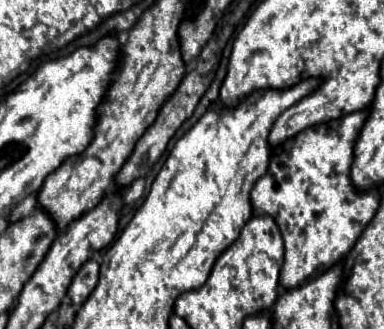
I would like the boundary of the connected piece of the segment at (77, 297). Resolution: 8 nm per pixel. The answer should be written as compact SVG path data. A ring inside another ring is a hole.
M89 259L73 277L69 287L69 299L73 301L75 307L81 307L85 303L89 293L95 289L97 279L99 279L99 263L95 259Z

